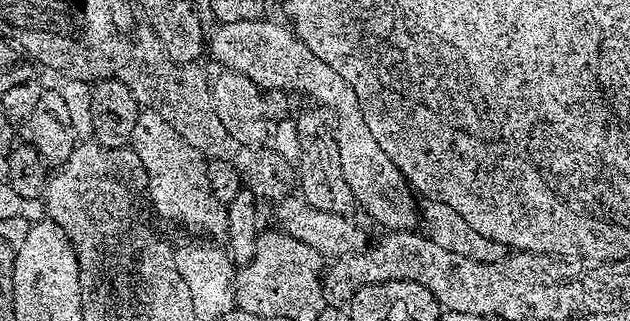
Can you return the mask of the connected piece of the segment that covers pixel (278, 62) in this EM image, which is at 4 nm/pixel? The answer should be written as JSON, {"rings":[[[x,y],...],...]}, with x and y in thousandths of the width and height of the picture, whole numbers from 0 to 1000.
{"rings":[[[381,65],[379,72],[351,72],[343,84],[344,93],[333,100],[329,115],[329,165],[333,165],[341,187],[351,199],[352,218],[367,227],[384,227],[398,246],[416,283],[429,277],[446,277],[463,283],[467,293],[486,290],[490,302],[498,302],[510,327],[517,327],[522,340],[535,349],[535,389],[532,386],[532,424],[538,458],[538,520],[544,520],[544,558],[551,558],[551,583],[557,583],[557,607],[563,607],[568,642],[594,688],[598,701],[606,701],[606,717],[627,726],[648,726],[660,717],[665,701],[665,639],[663,617],[652,586],[643,548],[608,483],[602,445],[595,445],[595,421],[589,421],[589,396],[583,396],[579,380],[579,343],[573,336],[573,312],[563,296],[563,283],[532,221],[527,209],[519,209],[506,171],[500,171],[471,118],[471,106],[463,87],[451,90],[446,78],[438,78],[433,65]]]}

